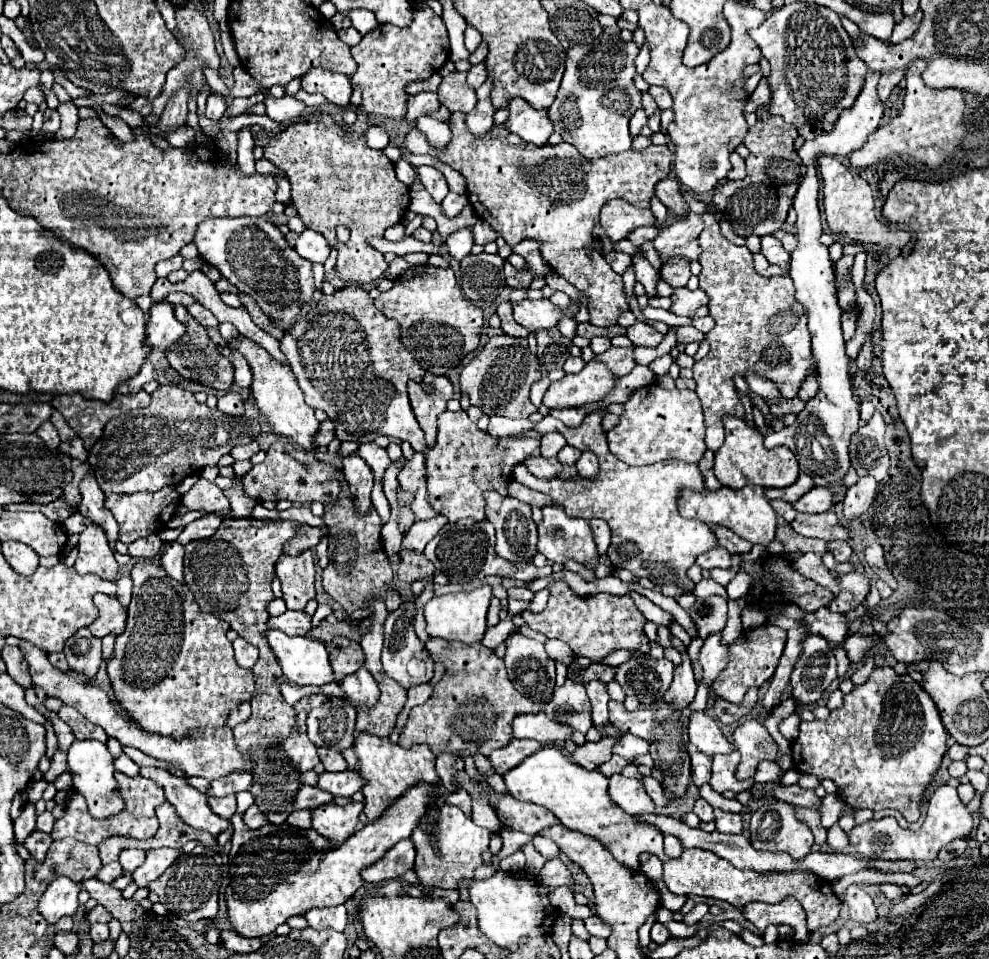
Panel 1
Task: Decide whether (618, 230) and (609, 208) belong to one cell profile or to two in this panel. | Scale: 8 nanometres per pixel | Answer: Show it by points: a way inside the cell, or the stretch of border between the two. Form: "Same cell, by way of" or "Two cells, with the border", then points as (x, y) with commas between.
Same cell, by way of (616, 217)

